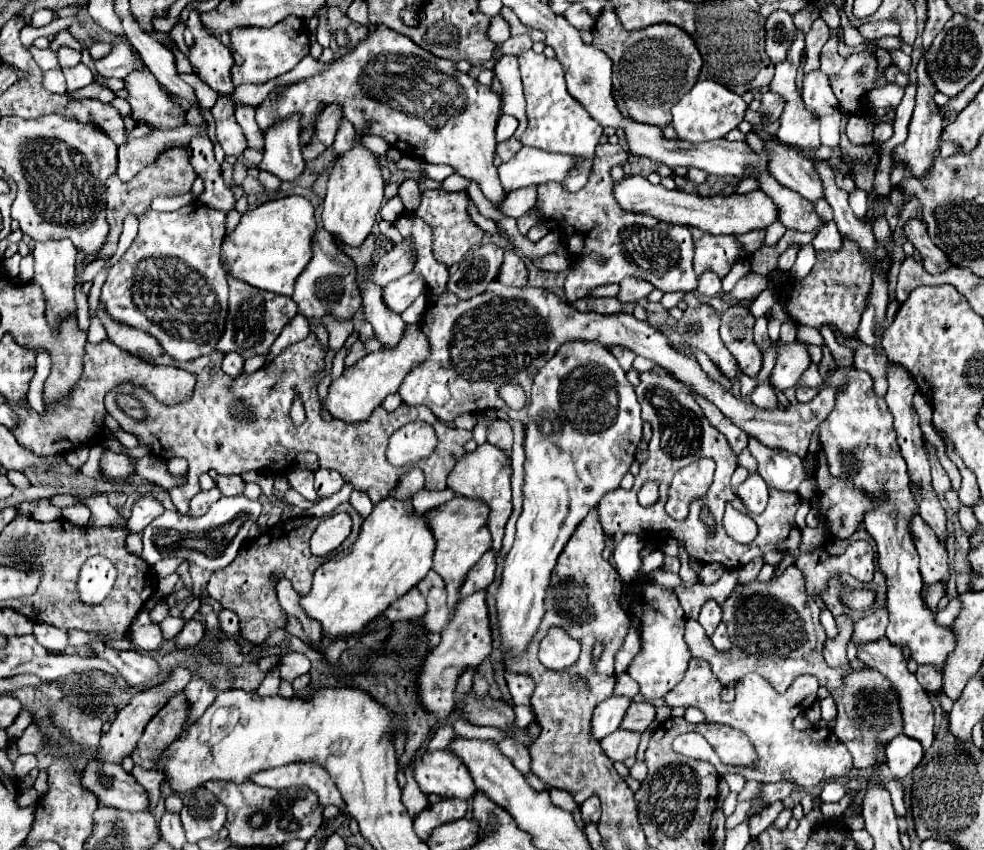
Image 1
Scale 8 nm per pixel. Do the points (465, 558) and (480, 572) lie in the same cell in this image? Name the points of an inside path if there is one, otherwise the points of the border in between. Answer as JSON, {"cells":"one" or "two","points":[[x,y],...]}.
{"cells":"two","points":[[459,599],[459,589],[466,579],[468,570],[486,552],[491,551]]}

